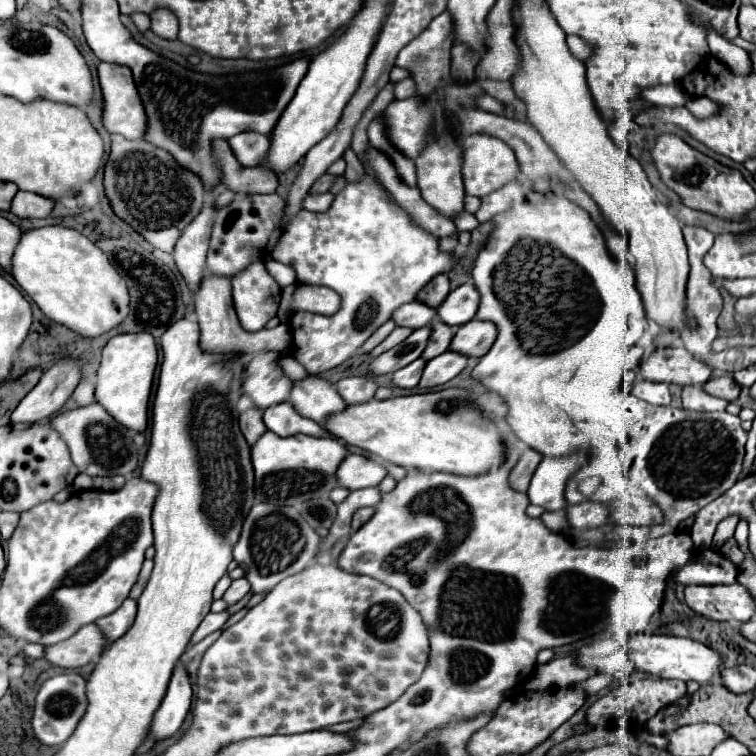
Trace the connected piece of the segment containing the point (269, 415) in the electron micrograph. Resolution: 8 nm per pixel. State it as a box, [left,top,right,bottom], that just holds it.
[264,403,332,437]

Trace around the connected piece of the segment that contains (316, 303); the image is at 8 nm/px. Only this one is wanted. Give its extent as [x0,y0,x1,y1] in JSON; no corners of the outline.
[278,285,340,323]

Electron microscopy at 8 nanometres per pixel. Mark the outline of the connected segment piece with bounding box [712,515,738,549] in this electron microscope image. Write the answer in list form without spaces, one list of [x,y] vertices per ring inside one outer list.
[[[730,515],[730,517],[722,519],[722,521],[718,523],[718,527],[716,527],[712,549],[720,549],[720,547],[722,547],[722,543],[734,535],[736,525],[738,525],[738,517],[736,517],[736,515]]]

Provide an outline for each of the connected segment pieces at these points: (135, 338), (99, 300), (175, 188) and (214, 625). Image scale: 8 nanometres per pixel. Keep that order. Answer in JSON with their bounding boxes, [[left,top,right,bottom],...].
[[96,333,158,433],[12,225,130,337],[104,135,204,253],[192,611,230,643]]

